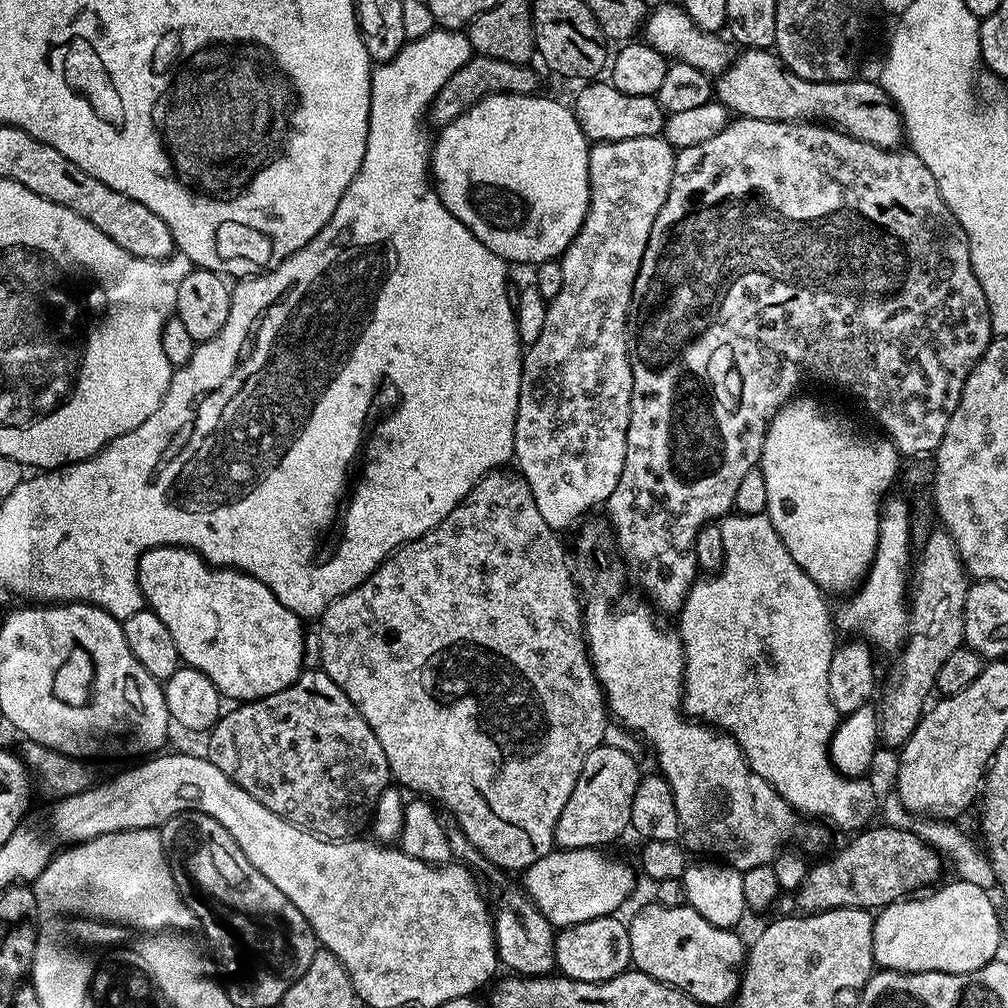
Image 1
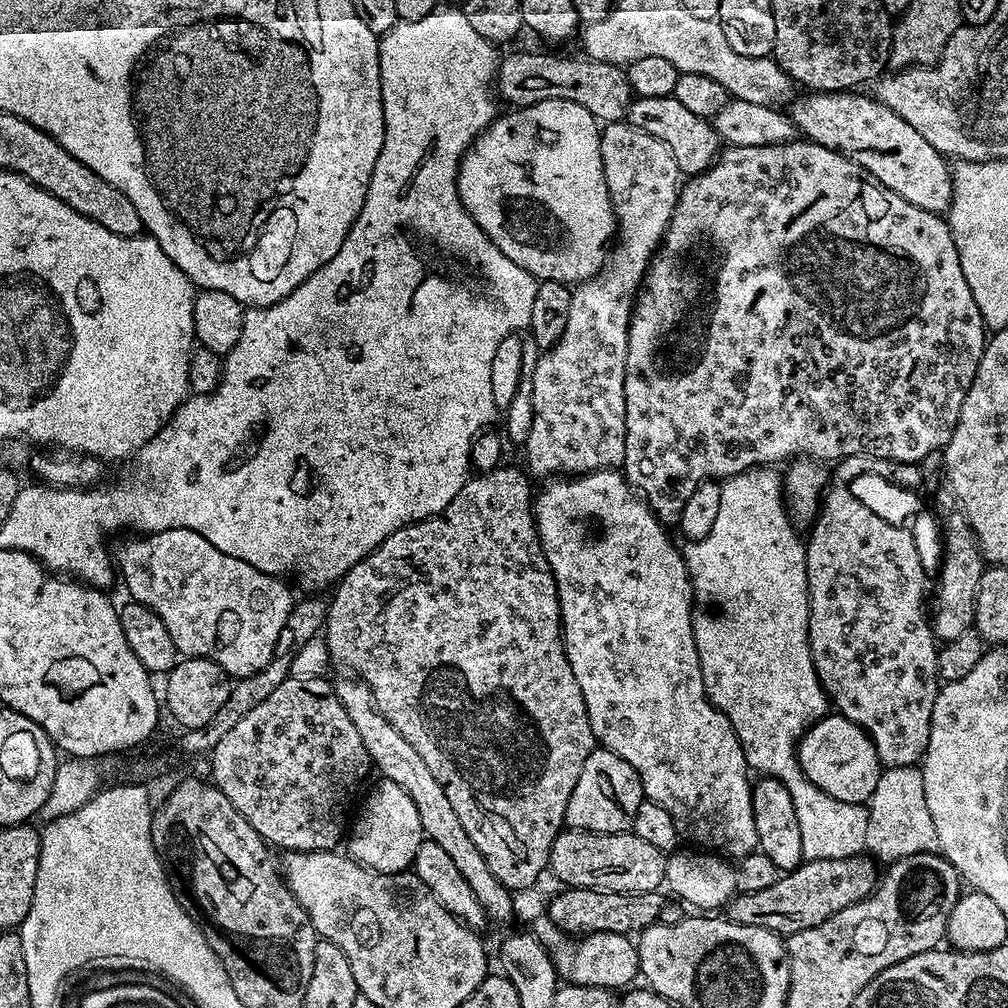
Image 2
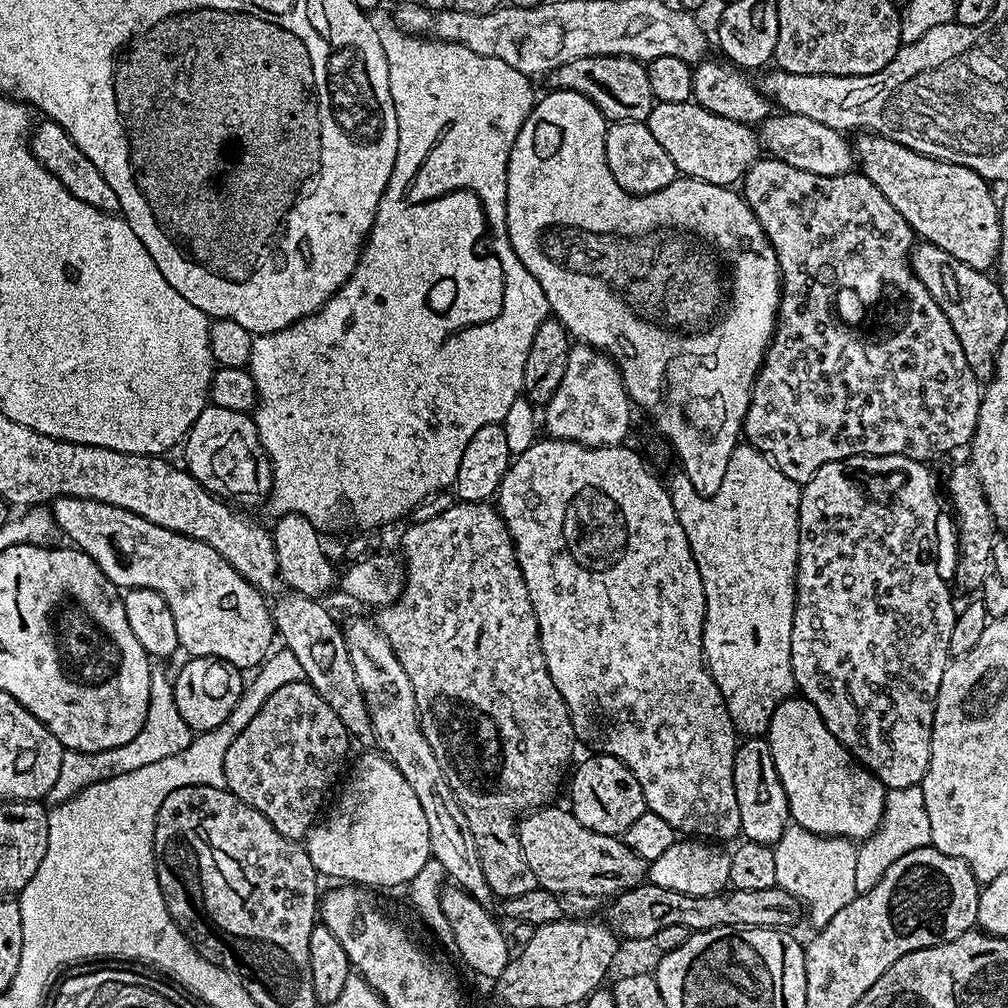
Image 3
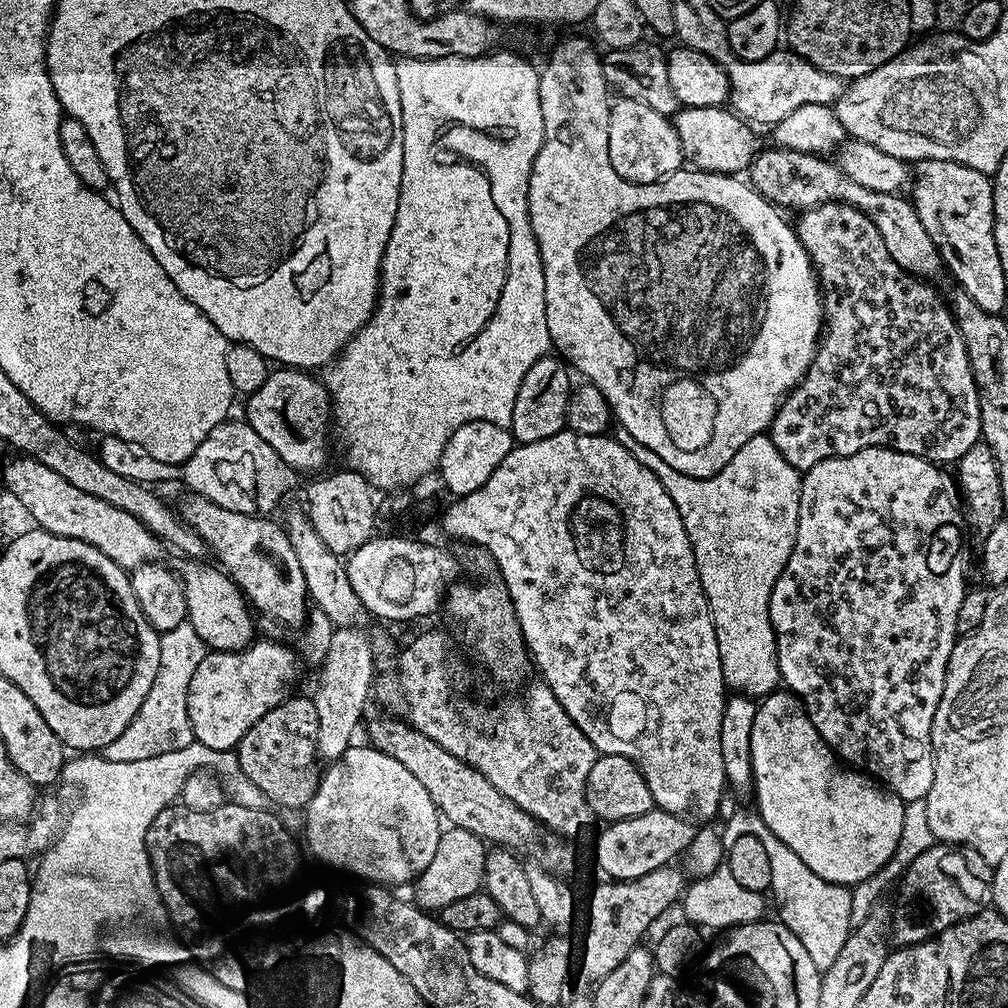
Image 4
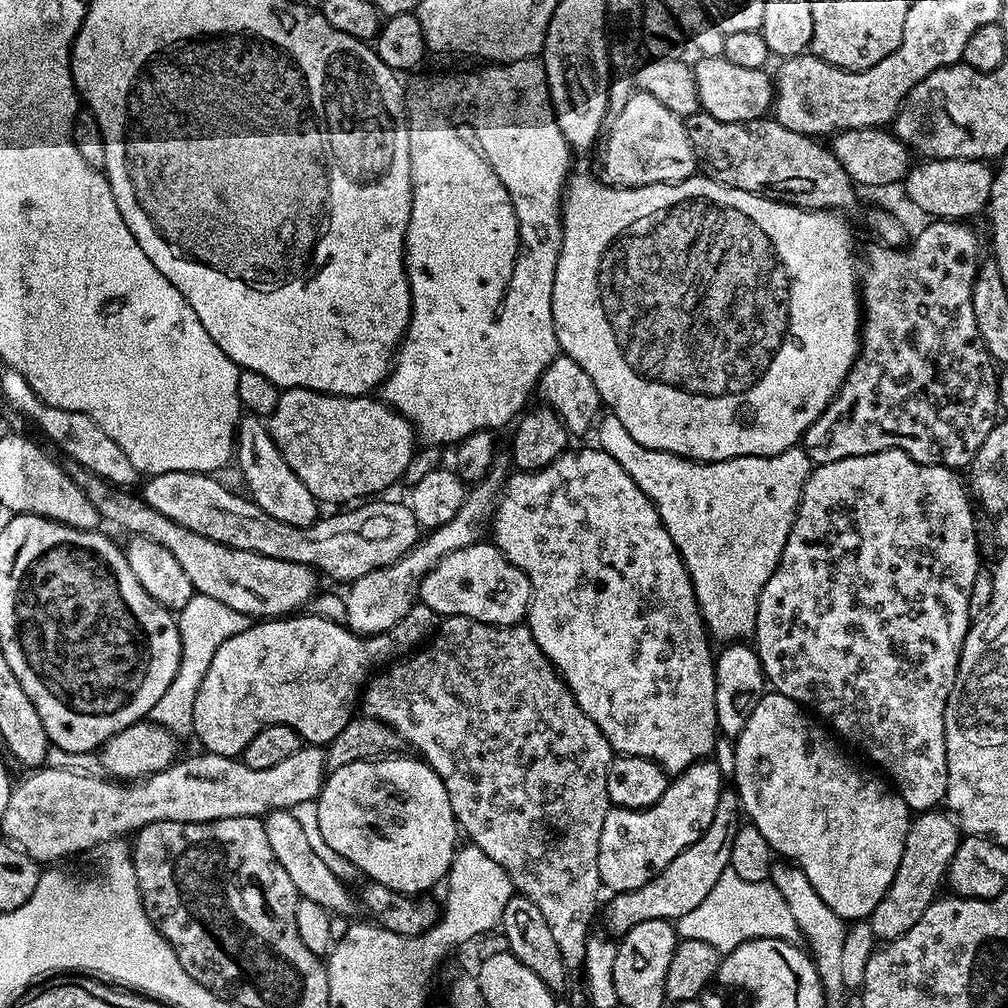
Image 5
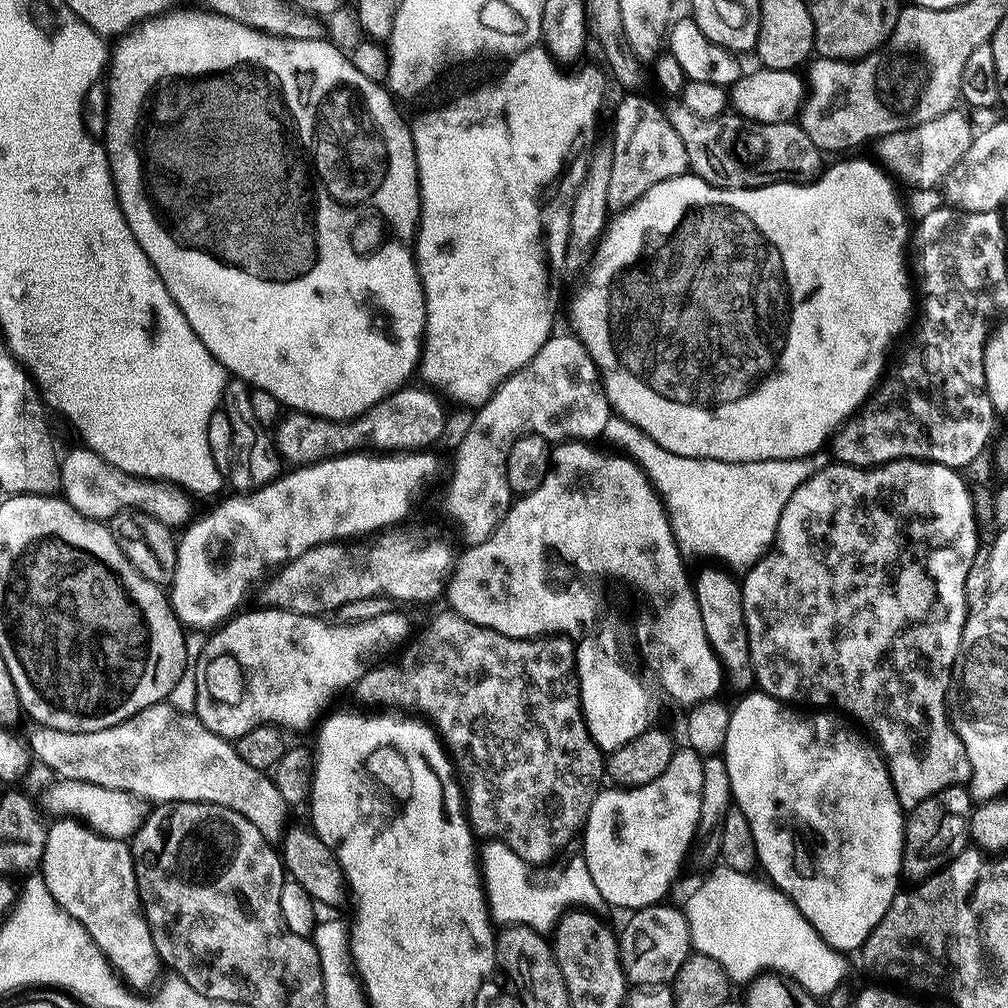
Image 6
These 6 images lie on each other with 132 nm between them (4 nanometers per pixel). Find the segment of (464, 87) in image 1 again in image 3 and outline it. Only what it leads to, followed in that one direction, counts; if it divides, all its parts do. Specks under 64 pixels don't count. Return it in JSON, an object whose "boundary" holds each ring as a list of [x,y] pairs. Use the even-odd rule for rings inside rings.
{"boundary":[[[591,56],[590,58],[574,58],[574,62],[566,62],[549,72],[546,83],[552,90],[574,90],[582,94],[604,116],[605,120],[647,121],[653,106],[650,76],[647,67],[641,61],[629,56]]]}

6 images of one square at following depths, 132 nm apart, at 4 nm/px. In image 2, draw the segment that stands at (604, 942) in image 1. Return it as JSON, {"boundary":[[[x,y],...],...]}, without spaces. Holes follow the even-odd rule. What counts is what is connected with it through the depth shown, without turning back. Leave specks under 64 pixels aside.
{"boundary":[[[540,912],[540,915],[533,920],[530,931],[538,938],[540,945],[547,949],[557,975],[565,983],[622,990],[629,987],[634,978],[639,977],[640,950],[629,935],[600,931],[579,938],[571,937],[555,926],[544,912]]]}

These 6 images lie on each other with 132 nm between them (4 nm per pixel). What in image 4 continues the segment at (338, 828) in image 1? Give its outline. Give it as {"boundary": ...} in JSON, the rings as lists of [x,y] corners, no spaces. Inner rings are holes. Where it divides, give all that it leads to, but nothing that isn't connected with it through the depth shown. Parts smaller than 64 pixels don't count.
{"boundary":[[[289,695],[281,704],[274,706],[274,710],[262,714],[262,718],[258,718],[258,722],[254,722],[254,726],[250,726],[250,730],[246,730],[246,734],[238,745],[242,774],[246,774],[246,778],[250,778],[250,782],[254,782],[254,786],[258,786],[258,790],[262,790],[265,801],[272,803],[273,800],[274,803],[281,804],[281,809],[284,810],[300,810],[307,806],[318,790],[322,775],[322,768],[319,768],[321,765],[318,763],[316,755],[318,750],[316,701],[309,697],[307,700],[304,696],[296,695]]]}

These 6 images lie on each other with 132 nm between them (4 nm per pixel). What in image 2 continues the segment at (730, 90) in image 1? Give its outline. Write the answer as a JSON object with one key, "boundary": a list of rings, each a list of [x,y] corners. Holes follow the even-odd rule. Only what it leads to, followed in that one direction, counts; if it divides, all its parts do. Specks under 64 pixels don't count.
{"boundary":[[[849,90],[797,95],[790,104],[790,115],[797,133],[813,144],[841,152],[846,159],[874,174],[874,178],[894,190],[894,194],[914,202],[914,206],[937,214],[947,213],[952,205],[952,168],[944,153],[934,150],[934,146],[930,146],[910,122],[894,114],[890,106],[871,95],[860,94]]]}

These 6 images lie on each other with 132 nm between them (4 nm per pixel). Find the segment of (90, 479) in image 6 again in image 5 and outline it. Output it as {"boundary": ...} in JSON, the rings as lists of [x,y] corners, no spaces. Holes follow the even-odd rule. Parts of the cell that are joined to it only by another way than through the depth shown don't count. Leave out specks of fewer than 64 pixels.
{"boundary":[[[174,470],[166,474],[148,476],[142,484],[142,487],[144,486],[142,499],[151,508],[158,510],[158,514],[166,514],[170,522],[178,522],[178,526],[192,530],[194,534],[200,534],[214,542],[238,550],[250,550],[275,560],[304,564],[321,573],[324,571],[332,580],[345,580],[345,582],[362,578],[363,575],[370,574],[376,568],[388,567],[397,562],[422,539],[422,527],[416,521],[409,505],[404,502],[395,504],[392,500],[384,500],[388,498],[372,498],[367,502],[360,502],[349,507],[344,510],[349,510],[349,512],[344,512],[341,516],[328,516],[325,520],[323,517],[317,519],[315,524],[298,528],[286,522],[278,522],[278,518],[266,514],[247,495],[239,496],[238,493],[231,492],[222,481],[216,479],[220,478],[207,472],[187,472],[186,470]]]}

